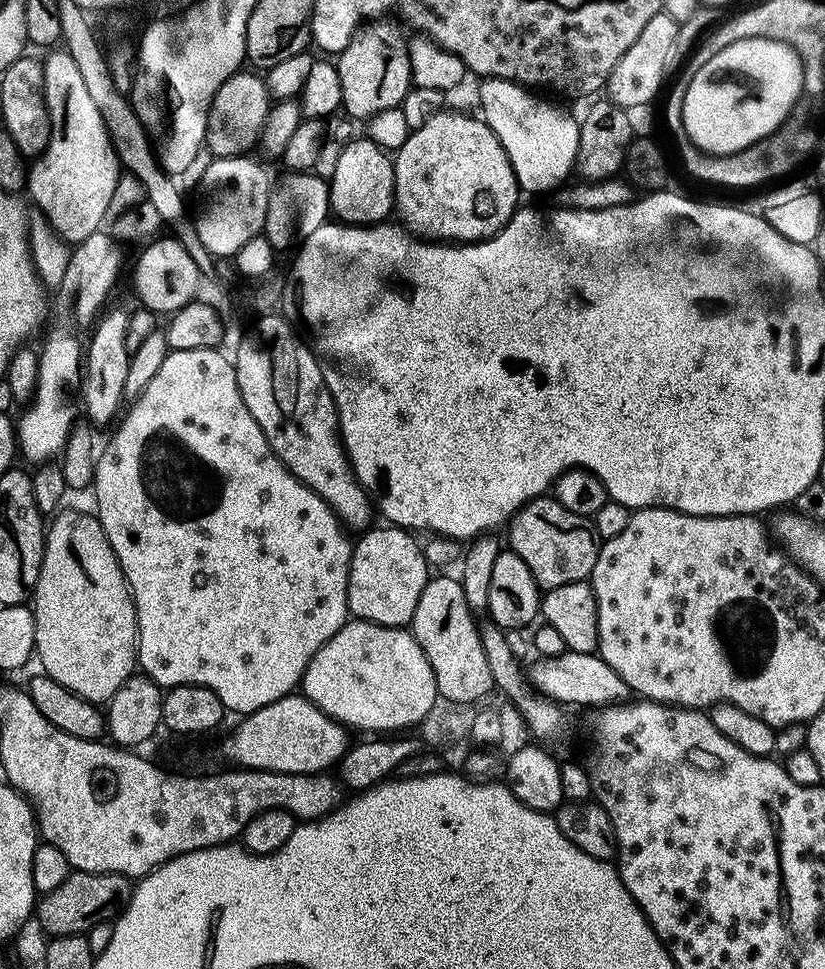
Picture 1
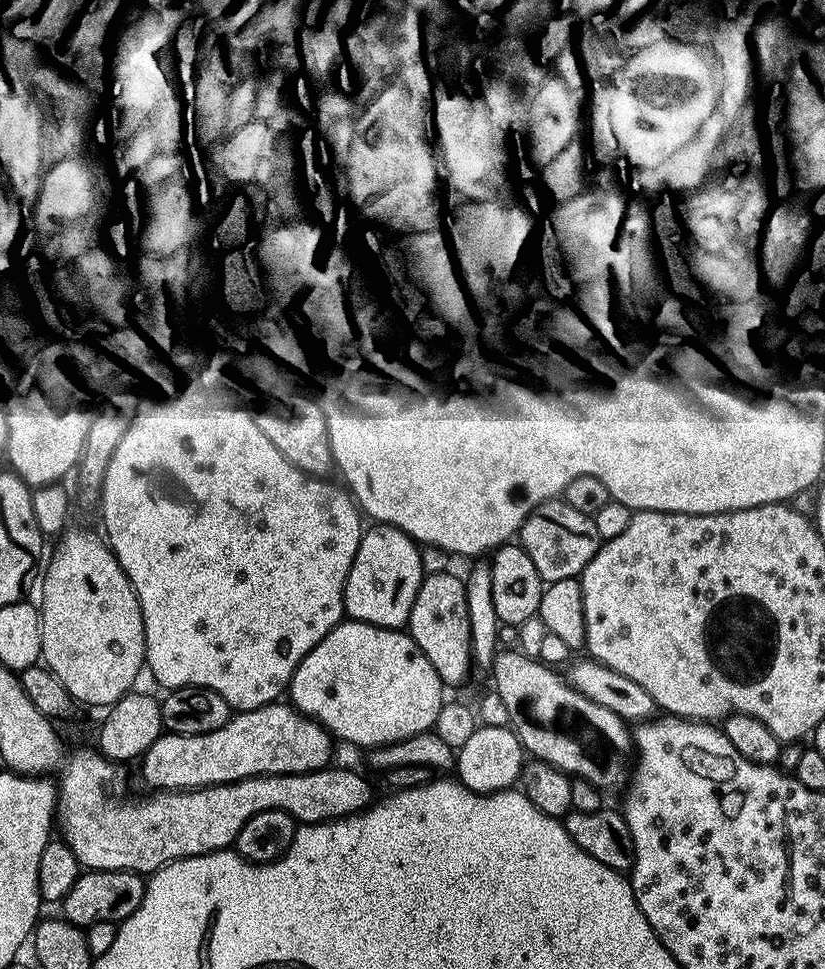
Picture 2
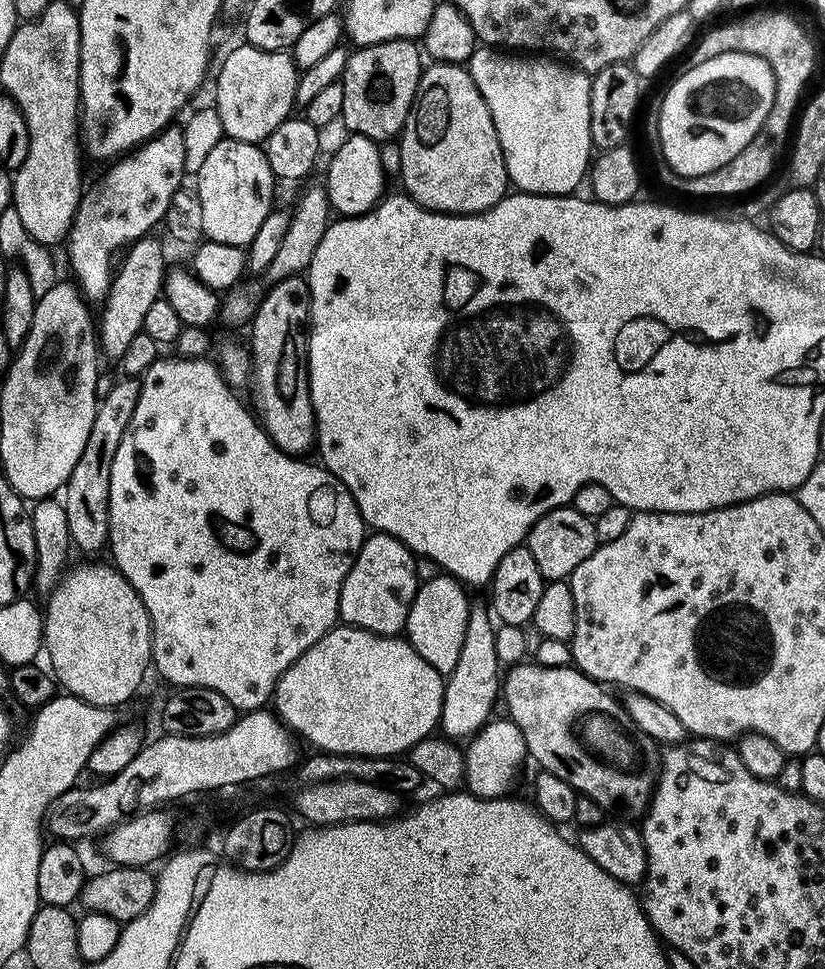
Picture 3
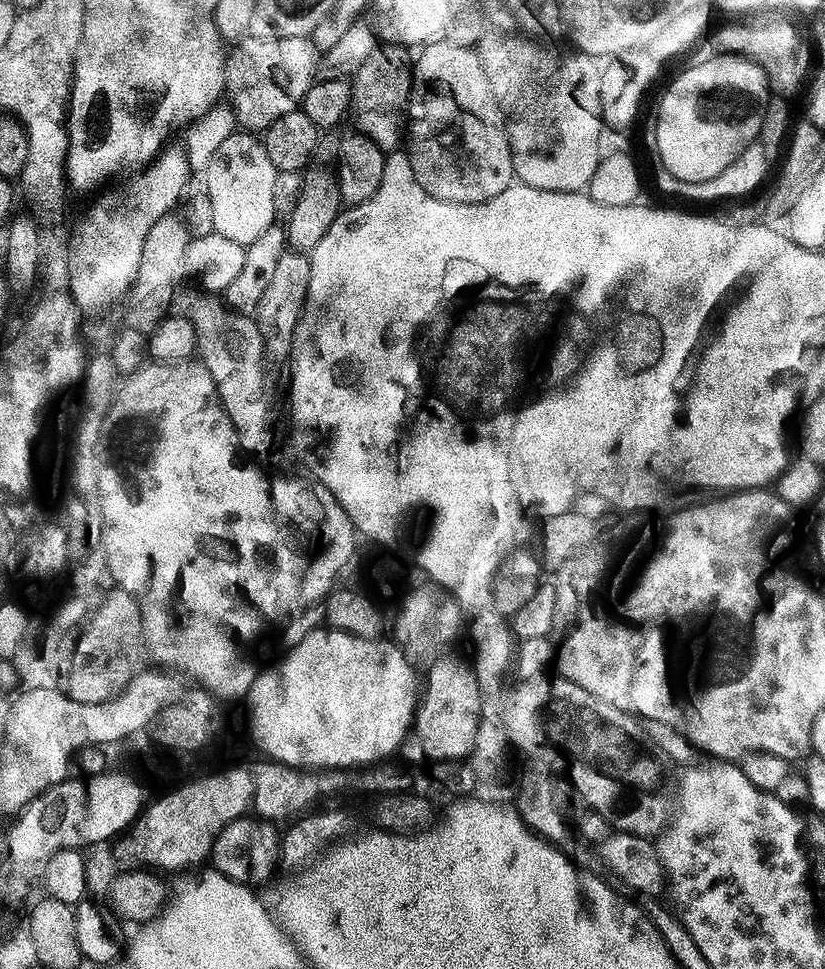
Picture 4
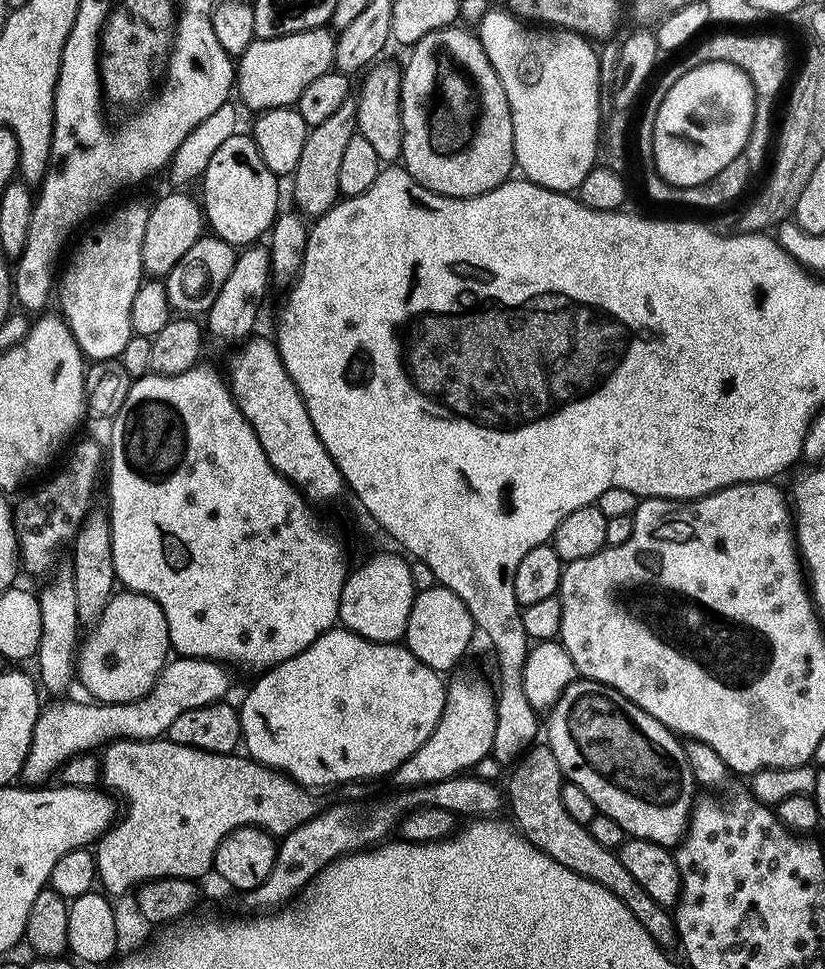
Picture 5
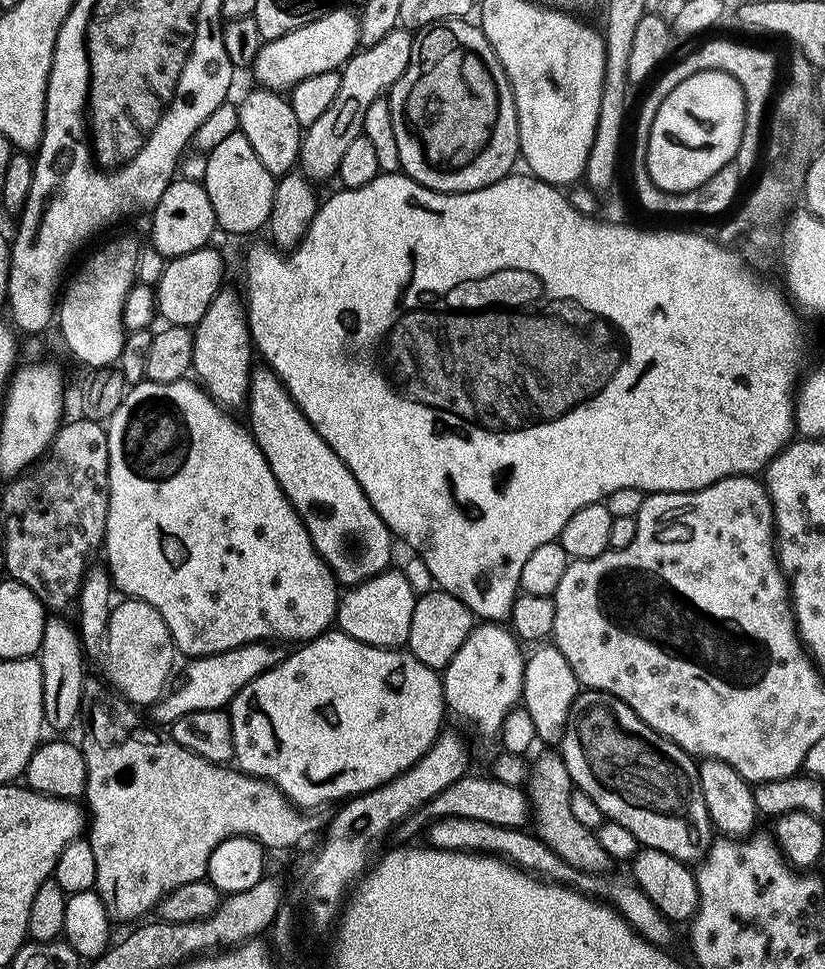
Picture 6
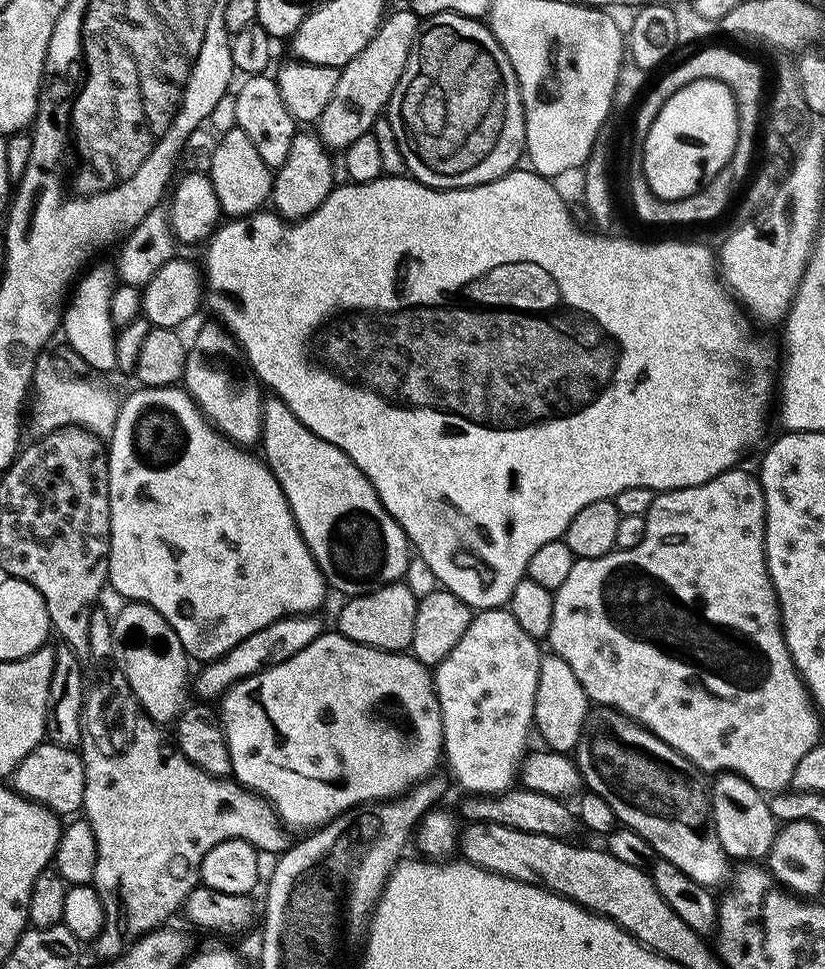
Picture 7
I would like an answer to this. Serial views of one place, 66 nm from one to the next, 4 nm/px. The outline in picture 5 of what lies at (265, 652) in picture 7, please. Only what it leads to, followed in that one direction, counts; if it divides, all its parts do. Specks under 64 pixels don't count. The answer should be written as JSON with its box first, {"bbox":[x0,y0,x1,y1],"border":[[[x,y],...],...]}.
{"bbox":[22,656,232,786],"border":[[[180,656],[169,659],[151,690],[142,699],[129,704],[75,704],[69,698],[52,702],[36,719],[30,750],[22,769],[23,783],[28,786],[43,785],[51,781],[48,779],[52,775],[55,777],[72,757],[91,753],[114,740],[161,739],[170,730],[178,714],[186,714],[186,710],[198,710],[198,706],[221,703],[232,688],[232,676],[228,672],[231,671],[218,660]]]}

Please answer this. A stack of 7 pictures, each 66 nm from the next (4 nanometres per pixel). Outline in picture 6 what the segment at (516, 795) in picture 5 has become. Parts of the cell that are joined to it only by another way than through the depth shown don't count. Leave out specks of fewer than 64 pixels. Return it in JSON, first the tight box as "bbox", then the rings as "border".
{"bbox":[526,750,614,873],"border":[[[544,750],[544,753],[530,764],[526,793],[531,807],[534,834],[544,845],[550,846],[568,865],[574,866],[581,872],[609,873],[614,862],[606,854],[606,850],[599,845],[595,831],[583,826],[582,822],[571,813],[569,798],[573,790],[572,779],[559,751]]]}

